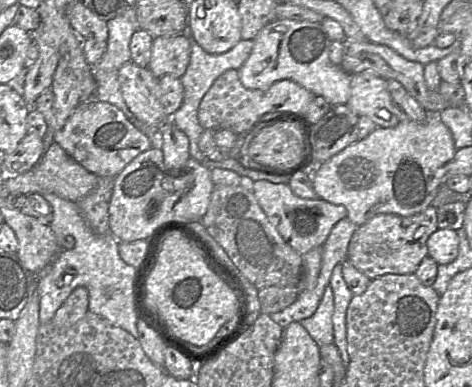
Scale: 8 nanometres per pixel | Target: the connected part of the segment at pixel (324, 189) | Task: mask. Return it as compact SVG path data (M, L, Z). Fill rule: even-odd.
M429 114L425 122L402 119L394 126L377 126L367 136L349 144L309 172L317 196L332 204L343 205L347 209L346 217L360 226L376 214L409 216L426 209L431 205L438 187L445 183L446 165L453 159L455 151L450 129L437 114Z

